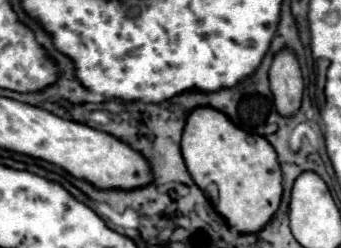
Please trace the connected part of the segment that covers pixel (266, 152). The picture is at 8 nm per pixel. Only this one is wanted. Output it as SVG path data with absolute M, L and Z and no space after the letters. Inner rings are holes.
M197 106L191 110L183 130L181 152L195 184L205 188L205 192L217 188L217 194L213 194L215 198L209 200L215 210L239 232L261 230L279 208L283 186L273 146L263 136L239 130L227 114L219 114L219 110L211 106Z

